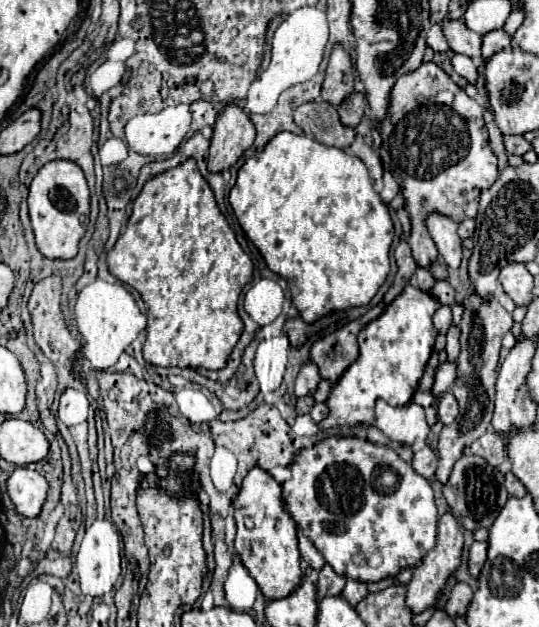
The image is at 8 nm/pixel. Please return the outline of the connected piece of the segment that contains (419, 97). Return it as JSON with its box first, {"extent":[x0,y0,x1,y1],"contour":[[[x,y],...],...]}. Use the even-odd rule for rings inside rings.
{"extent":[380,61,498,269],"contour":[[[434,61],[422,63],[416,71],[402,75],[392,89],[390,111],[380,125],[380,135],[390,151],[390,171],[406,197],[412,223],[410,247],[418,267],[428,269],[438,257],[425,224],[426,215],[438,211],[454,221],[474,219],[480,193],[498,177],[496,157],[488,147],[488,131],[482,119],[484,111],[486,107],[468,97]],[[440,91],[454,93],[450,107],[458,115],[442,115],[442,107],[446,105],[434,101]]]}

